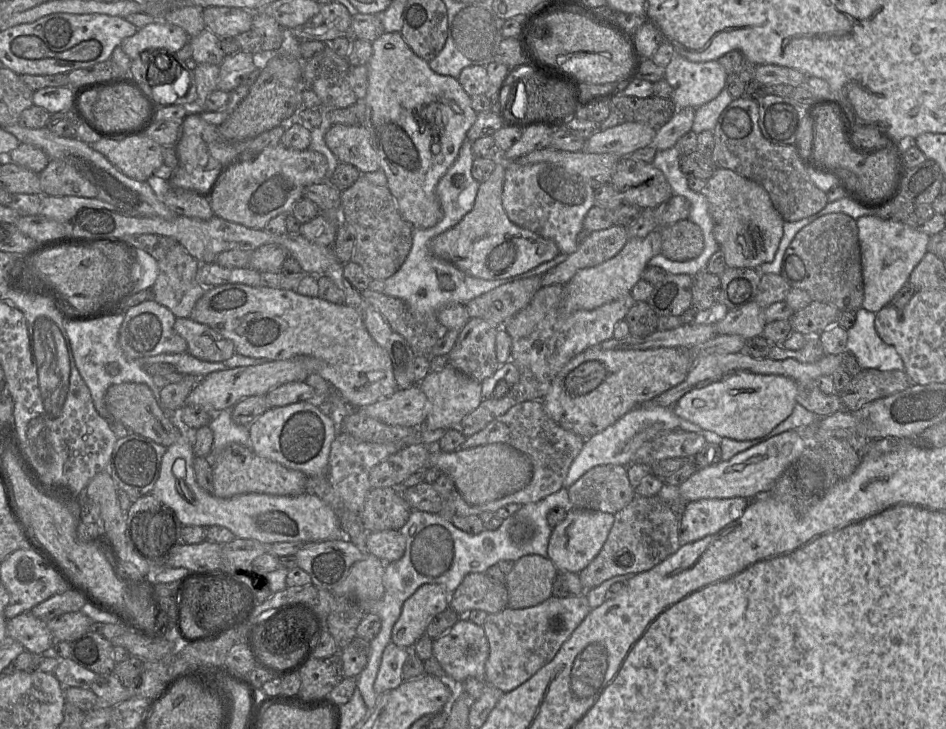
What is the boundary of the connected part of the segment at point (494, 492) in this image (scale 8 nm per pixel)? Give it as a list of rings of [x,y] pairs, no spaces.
[[[494,443],[458,449],[454,452],[439,450],[439,446],[430,446],[429,466],[448,475],[463,499],[471,505],[482,505],[524,489],[533,476],[533,466],[529,457],[514,447]]]

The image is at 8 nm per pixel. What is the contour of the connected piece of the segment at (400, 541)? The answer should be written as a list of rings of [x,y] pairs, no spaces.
[[[382,530],[367,533],[367,550],[385,563],[399,560],[406,548],[406,538],[399,530]]]

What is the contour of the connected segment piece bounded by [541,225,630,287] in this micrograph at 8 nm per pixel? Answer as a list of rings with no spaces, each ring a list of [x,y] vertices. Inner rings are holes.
[[[621,225],[591,232],[564,262],[541,277],[542,287],[554,284],[566,285],[579,270],[600,265],[614,257],[629,239],[627,228]]]

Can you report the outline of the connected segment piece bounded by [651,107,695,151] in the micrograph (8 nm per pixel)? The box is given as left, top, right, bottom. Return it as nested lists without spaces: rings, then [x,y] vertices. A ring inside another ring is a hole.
[[[686,107],[678,109],[664,126],[657,129],[651,146],[657,151],[674,147],[684,134],[692,130],[694,116],[695,108]]]

